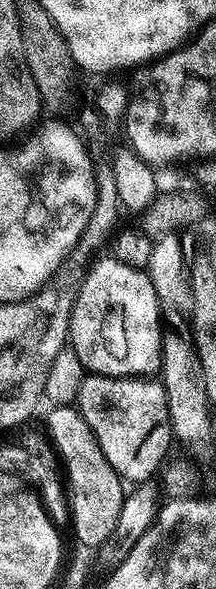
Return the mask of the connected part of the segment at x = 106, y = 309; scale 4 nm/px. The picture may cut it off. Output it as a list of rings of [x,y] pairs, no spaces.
[[[113,255],[94,261],[70,312],[68,338],[69,348],[76,351],[87,374],[100,377],[149,378],[161,370],[164,325],[158,322],[158,301],[160,294],[152,287],[149,273],[128,267],[128,263],[120,263]]]

